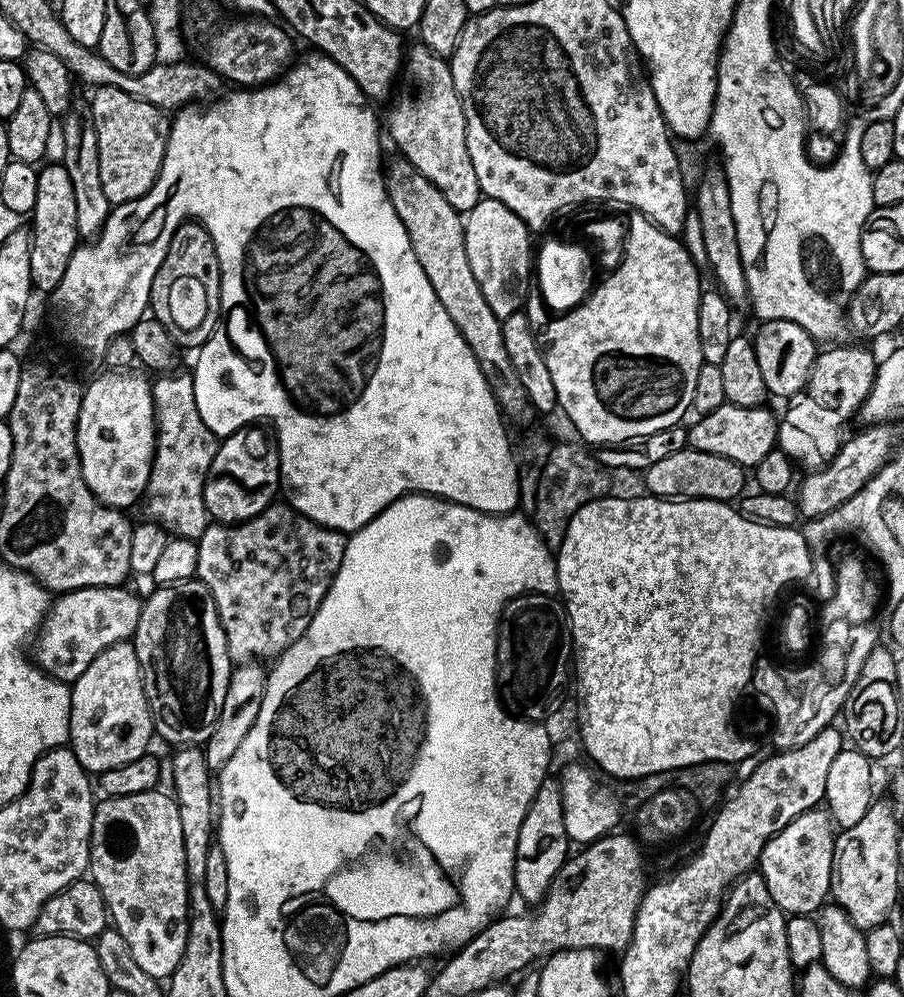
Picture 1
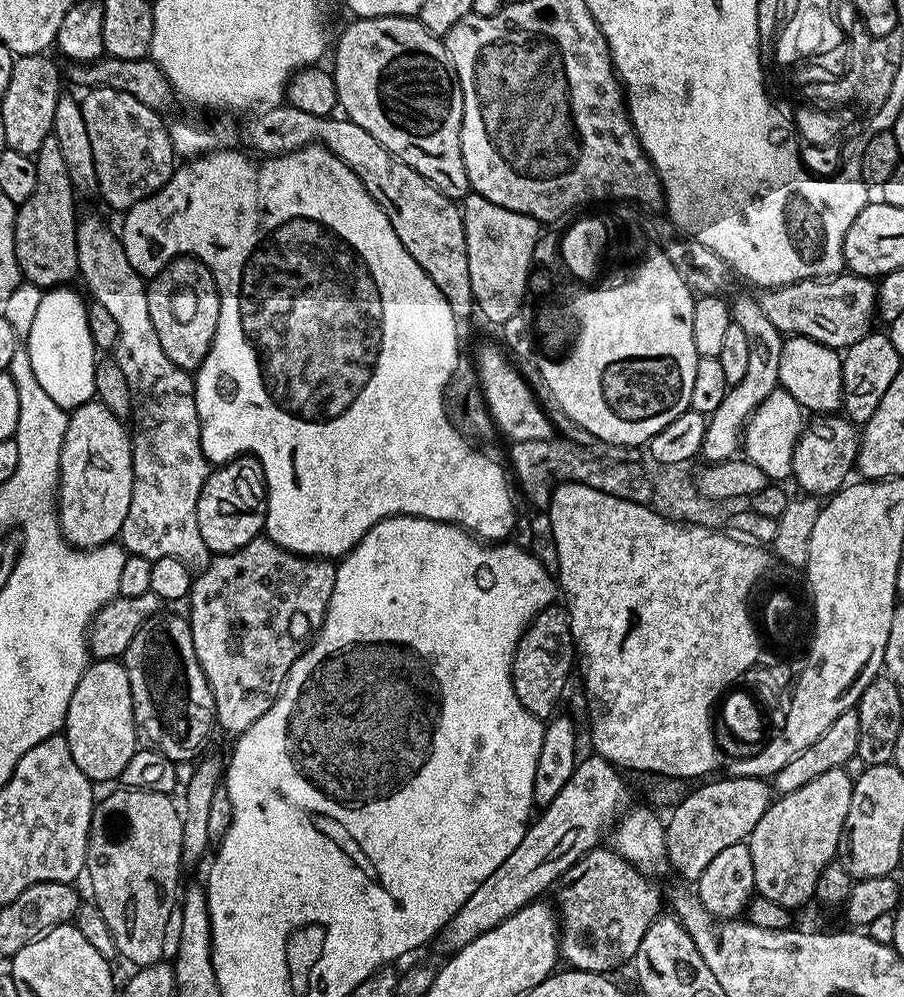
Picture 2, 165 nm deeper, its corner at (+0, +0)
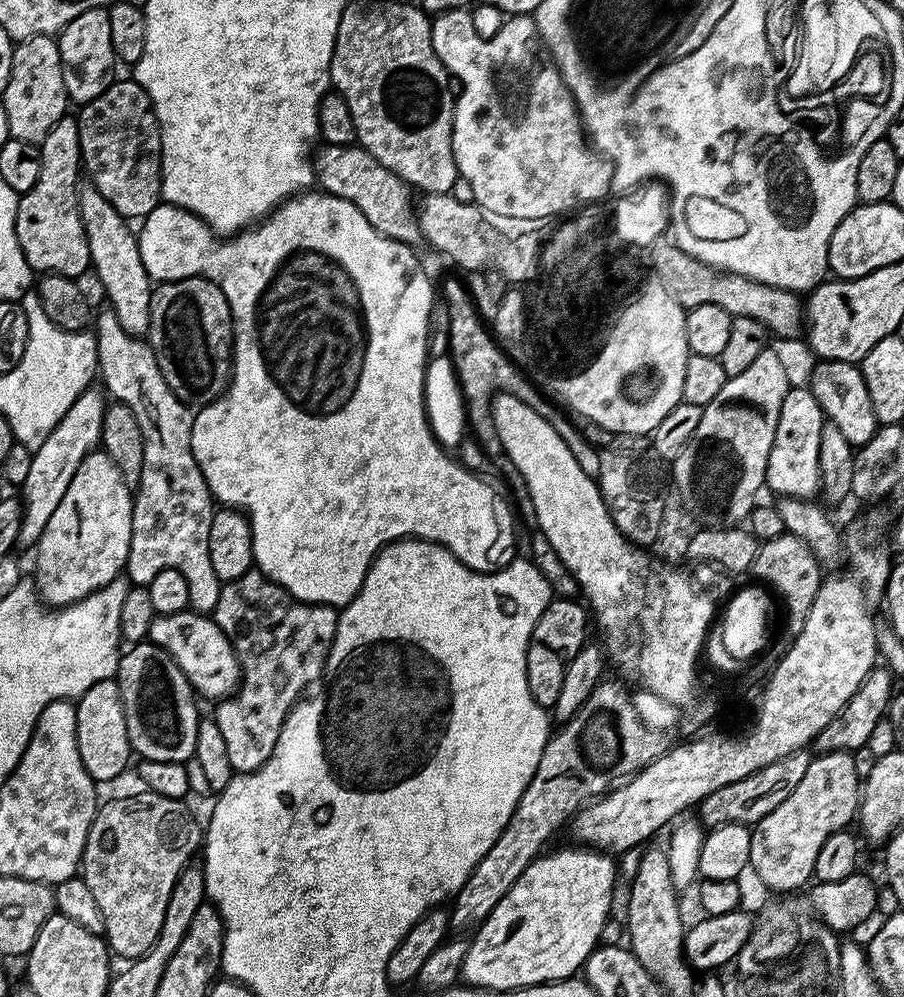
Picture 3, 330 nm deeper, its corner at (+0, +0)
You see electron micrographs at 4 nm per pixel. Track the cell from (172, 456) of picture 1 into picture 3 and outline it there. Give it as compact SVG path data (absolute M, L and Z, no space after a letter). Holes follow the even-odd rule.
M111 310L97 315L94 320L94 335L98 346L98 376L113 401L125 404L137 416L145 442L140 484L134 489L132 498L132 529L130 530L130 550L126 575L133 585L147 586L158 574L158 570L178 570L190 586L190 608L194 612L210 614L218 606L221 580L214 574L214 565L210 562L210 522L214 511L212 491L202 478L202 470L194 458L192 449L193 409L180 401L166 386L158 358L147 339L131 336L122 328L122 322Z

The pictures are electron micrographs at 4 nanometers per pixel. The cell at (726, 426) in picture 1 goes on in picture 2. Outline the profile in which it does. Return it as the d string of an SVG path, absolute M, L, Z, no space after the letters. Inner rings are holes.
M777 386L756 409L750 413L744 423L742 433L742 452L762 474L766 474L769 481L784 482L792 475L791 459L794 458L795 444L799 442L801 433L806 427L806 413L798 402L794 402L791 394Z

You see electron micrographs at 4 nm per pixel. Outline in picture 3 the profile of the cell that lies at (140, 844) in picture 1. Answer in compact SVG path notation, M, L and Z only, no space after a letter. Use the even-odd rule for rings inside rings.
M139 791L97 807L82 861L86 886L102 910L103 939L115 955L127 958L144 956L154 946L162 918L166 918L170 890L174 890L180 871L195 857L192 855L197 855L202 840L201 829L196 829L184 800Z

